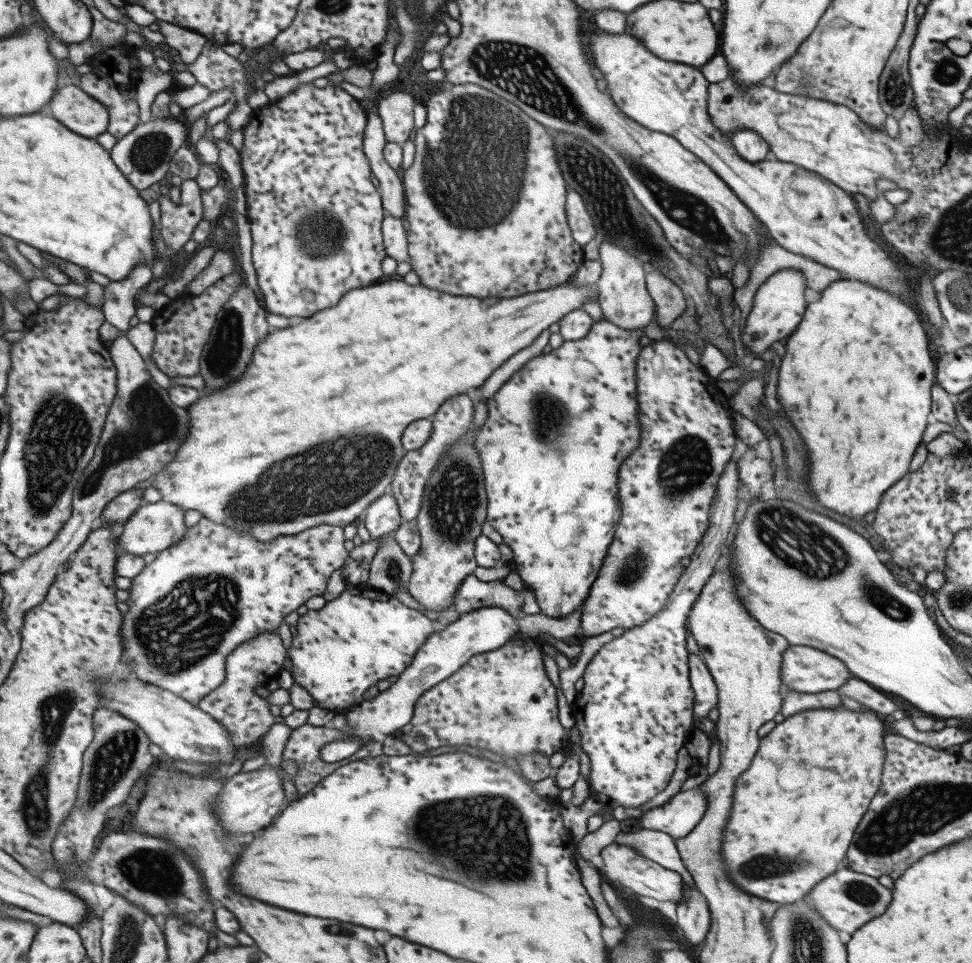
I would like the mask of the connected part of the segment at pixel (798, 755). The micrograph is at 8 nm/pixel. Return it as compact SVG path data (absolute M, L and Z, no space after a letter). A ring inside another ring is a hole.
M835 708L835 710L811 709L792 714L777 723L770 732L760 738L755 758L751 760L751 766L740 773L735 781L735 794L732 796L732 805L727 817L726 825L723 826L722 845L720 855L724 858L726 873L732 883L735 883L741 890L756 897L776 902L778 905L787 905L790 902L802 899L808 892L829 874L841 867L841 860L846 855L848 846L853 838L853 830L867 810L871 796L877 792L880 785L882 764L886 750L883 744L883 718L879 720L875 712L861 710L851 712L847 708Z

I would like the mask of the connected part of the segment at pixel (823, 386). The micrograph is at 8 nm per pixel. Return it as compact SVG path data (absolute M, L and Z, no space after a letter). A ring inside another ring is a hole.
M837 279L829 283L821 291L821 296L806 305L801 320L797 323L794 331L787 337L784 344L785 354L780 360L777 368L777 390L776 400L783 406L783 410L793 420L799 436L803 438L807 446L807 456L809 456L809 486L817 496L817 502L823 508L831 508L837 514L843 514L855 519L862 517L865 513L875 510L881 496L891 485L894 485L905 473L915 449L920 444L921 433L927 424L927 414L930 412L931 397L930 390L935 380L936 373L935 354L930 347L929 336L920 319L917 308L913 308L911 303L890 293L879 290L869 283L858 280Z

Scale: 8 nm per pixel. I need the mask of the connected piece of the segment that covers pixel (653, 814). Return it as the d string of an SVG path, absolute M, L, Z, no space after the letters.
M698 785L694 789L679 791L665 805L647 810L638 822L641 829L665 832L675 840L695 828L705 807L706 796Z

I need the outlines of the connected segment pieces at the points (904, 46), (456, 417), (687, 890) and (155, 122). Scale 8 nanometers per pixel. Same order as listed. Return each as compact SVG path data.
M915 14L905 17L902 31L885 61L879 78L879 106L883 114L896 120L903 117L907 108L912 107L913 94L909 86L908 56L917 23L918 17Z
M465 393L444 400L430 418L432 425L428 439L418 449L406 451L399 459L390 480L390 487L403 520L408 521L417 516L424 494L424 486L431 472L442 460L446 450L470 430L474 413L473 404L474 402L471 402Z
M682 880L682 901L676 905L675 925L681 930L684 942L700 944L710 925L710 914L704 896Z
M169 116L169 118L150 119L117 140L109 152L113 164L121 171L127 182L137 191L155 184L165 176L171 155L180 147L186 146L189 126Z

